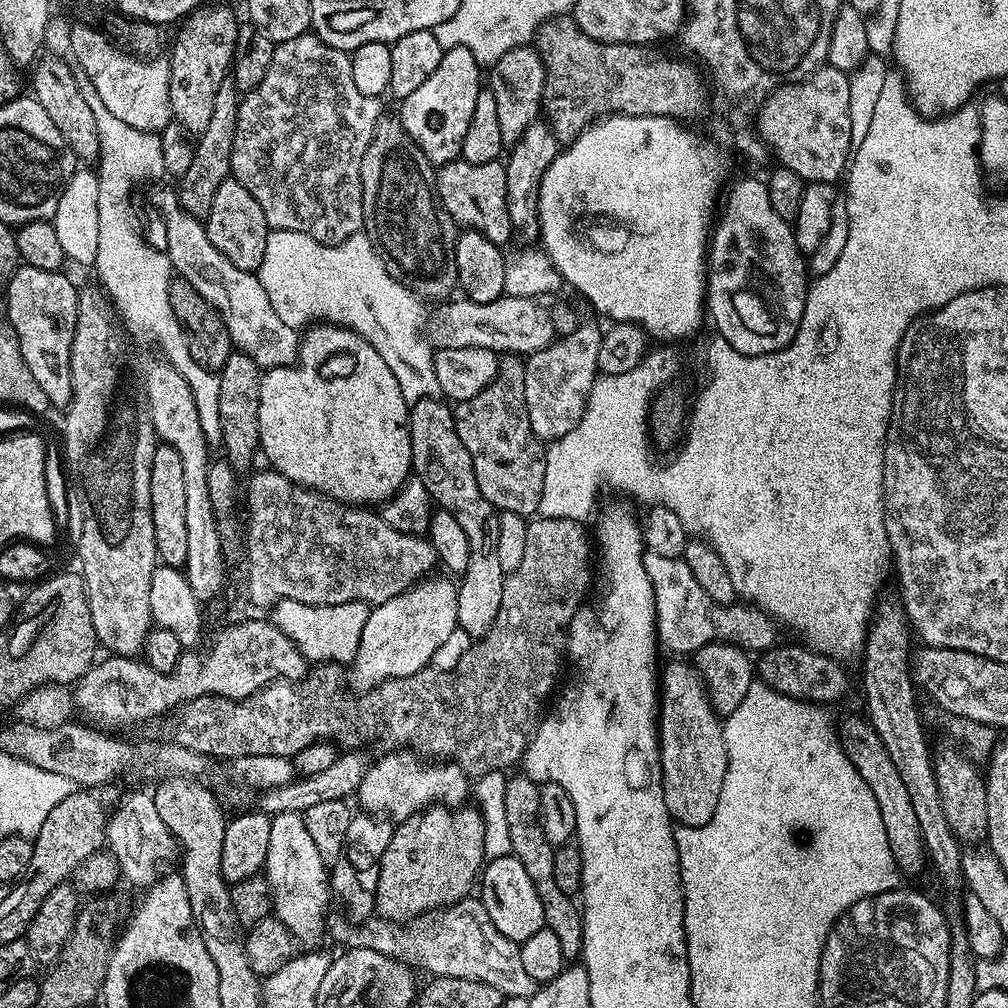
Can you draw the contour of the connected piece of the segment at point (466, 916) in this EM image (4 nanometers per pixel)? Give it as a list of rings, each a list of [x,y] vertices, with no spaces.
[[[469,896],[446,909],[405,922],[382,919],[375,914],[355,922],[347,915],[337,913],[327,917],[326,930],[330,938],[332,936],[347,949],[375,950],[409,967],[422,968],[433,977],[460,977],[486,982],[505,997],[530,998],[538,987],[536,980],[523,967],[520,946],[494,926],[479,897]]]

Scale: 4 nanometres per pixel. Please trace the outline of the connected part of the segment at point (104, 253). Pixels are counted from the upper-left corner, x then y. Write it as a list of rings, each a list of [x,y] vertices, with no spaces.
[[[88,79],[80,80],[80,89],[86,98],[86,103],[90,105],[90,110],[94,110],[94,118],[98,125],[98,138],[100,139],[100,155],[98,157],[98,250],[94,265],[96,276],[100,279],[99,285],[106,291],[107,297],[114,303],[123,325],[140,340],[149,340],[152,344],[160,347],[163,359],[190,386],[194,394],[194,406],[198,406],[198,422],[202,422],[202,434],[208,439],[209,445],[220,444],[222,438],[222,414],[218,410],[218,386],[220,377],[215,371],[204,368],[191,357],[190,346],[188,345],[189,335],[180,325],[178,318],[170,306],[170,284],[174,277],[172,263],[167,251],[155,248],[152,244],[144,241],[144,236],[140,233],[140,224],[136,221],[136,212],[132,209],[132,187],[139,180],[152,180],[155,176],[165,175],[164,163],[162,162],[162,146],[160,137],[154,132],[143,132],[134,126],[128,126],[122,122],[122,118],[114,118],[106,106],[102,106],[102,98],[94,90],[94,86]]]

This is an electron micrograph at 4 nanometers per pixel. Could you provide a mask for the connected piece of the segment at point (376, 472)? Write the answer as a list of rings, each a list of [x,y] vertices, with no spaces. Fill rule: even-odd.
[[[327,322],[317,323],[303,333],[300,341],[300,352],[296,362],[286,368],[269,368],[260,377],[260,405],[258,406],[258,426],[260,427],[259,451],[266,454],[269,465],[275,471],[281,472],[295,484],[301,484],[328,496],[331,500],[340,500],[343,504],[353,506],[379,506],[399,490],[412,472],[412,451],[410,450],[410,434],[408,433],[408,405],[402,398],[402,386],[398,386],[398,378],[394,378],[390,366],[386,366],[382,354],[366,342],[354,330],[341,328],[338,324]]]

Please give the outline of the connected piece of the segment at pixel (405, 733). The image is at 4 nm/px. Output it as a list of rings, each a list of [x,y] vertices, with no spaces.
[[[537,515],[528,520],[526,550],[518,570],[504,577],[498,618],[494,618],[488,633],[479,637],[468,647],[466,654],[462,654],[454,670],[439,672],[429,666],[418,674],[387,680],[368,692],[353,694],[351,691],[344,692],[346,672],[341,665],[320,662],[313,667],[316,668],[313,672],[311,669],[299,682],[268,684],[253,696],[241,700],[221,696],[194,698],[183,705],[179,713],[180,725],[176,728],[175,743],[209,758],[239,758],[258,754],[291,758],[298,754],[298,750],[306,750],[306,746],[319,740],[335,742],[344,750],[360,750],[368,746],[364,744],[381,736],[390,744],[388,746],[403,746],[415,750],[421,757],[454,763],[469,778],[508,770],[511,764],[519,765],[533,732],[545,715],[548,695],[560,676],[560,667],[566,661],[568,624],[580,605],[585,603],[594,584],[594,548],[590,543],[590,532],[588,536],[584,528],[587,527],[571,516]]]

